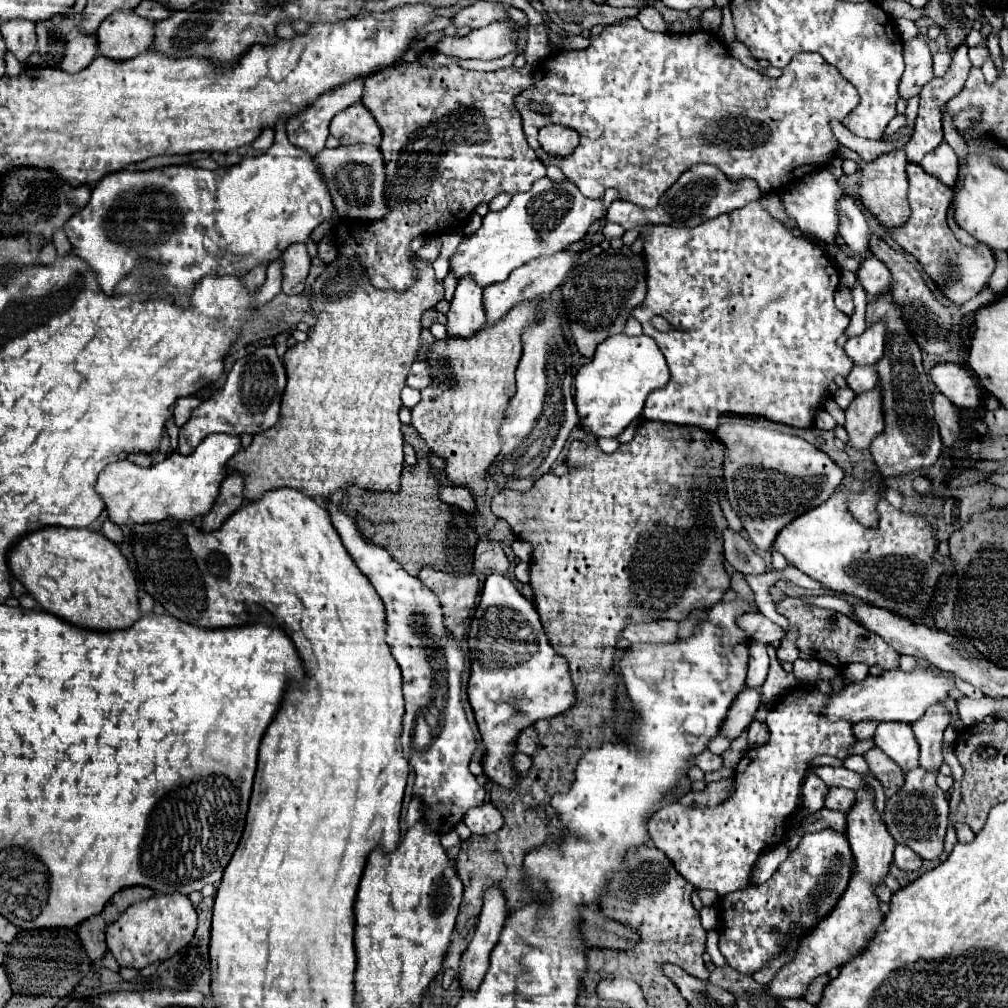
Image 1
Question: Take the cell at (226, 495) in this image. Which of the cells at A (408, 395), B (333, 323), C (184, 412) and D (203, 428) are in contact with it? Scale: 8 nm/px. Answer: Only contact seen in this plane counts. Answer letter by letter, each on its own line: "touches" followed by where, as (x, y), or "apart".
A: apart
B: touches (243, 483)
C: apart
D: apart

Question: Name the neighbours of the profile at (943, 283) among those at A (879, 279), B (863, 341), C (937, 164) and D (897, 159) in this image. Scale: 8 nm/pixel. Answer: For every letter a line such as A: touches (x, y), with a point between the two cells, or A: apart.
A: apart
B: apart
C: touches (934, 176)
D: touches (907, 200)

